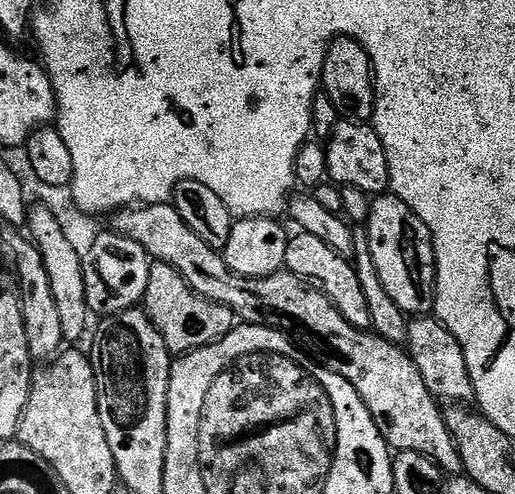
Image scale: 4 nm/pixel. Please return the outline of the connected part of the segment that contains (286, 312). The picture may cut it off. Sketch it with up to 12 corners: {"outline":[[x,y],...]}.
{"outline":[[171,202],[113,232],[358,389],[393,452],[463,472],[403,346],[287,269],[234,274]]}

